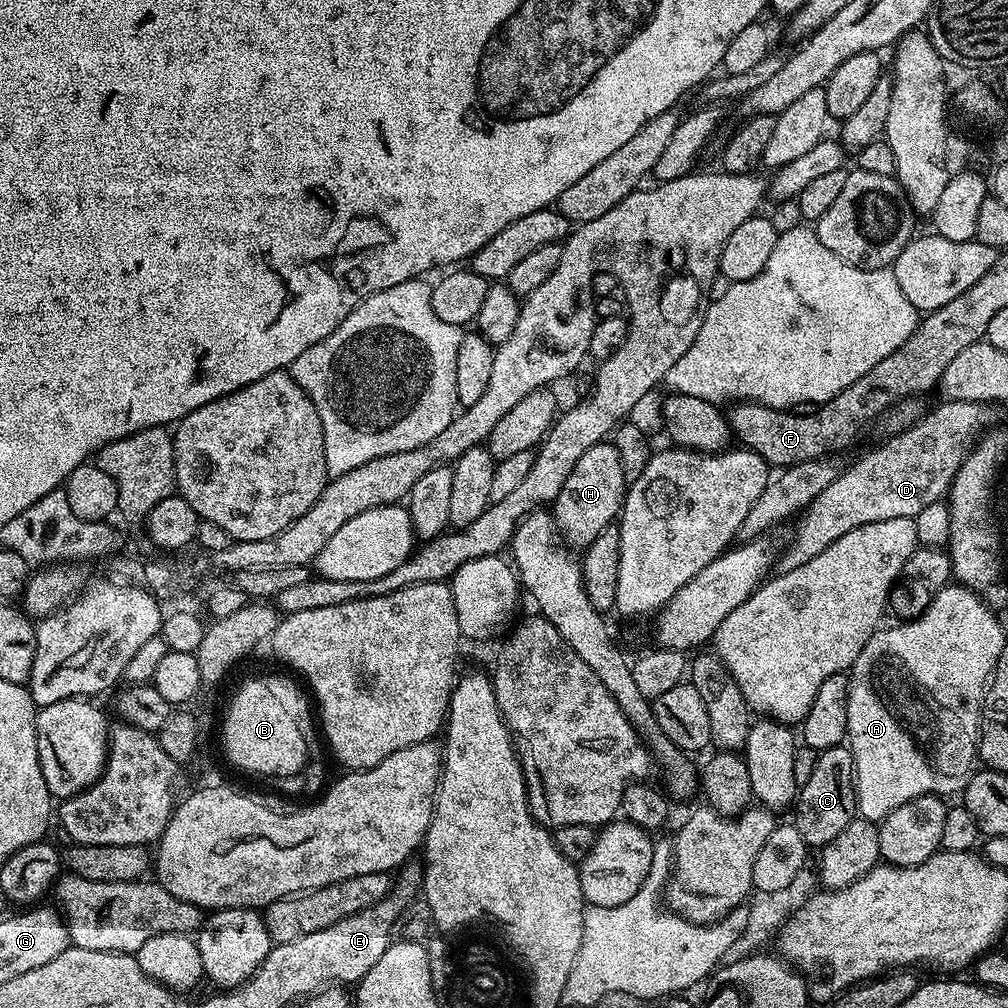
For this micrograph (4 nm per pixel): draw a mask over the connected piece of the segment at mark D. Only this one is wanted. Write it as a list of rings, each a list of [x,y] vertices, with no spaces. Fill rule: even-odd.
[[[945,400],[938,404],[933,412],[925,414],[924,420],[917,419],[901,427],[885,444],[878,445],[854,461],[849,468],[847,465],[840,476],[834,478],[834,482],[830,482],[829,488],[822,490],[822,494],[814,498],[812,505],[805,508],[802,513],[804,521],[796,528],[796,541],[785,552],[783,549],[779,553],[774,565],[777,573],[798,570],[798,566],[806,566],[810,558],[822,554],[826,546],[842,538],[842,534],[850,534],[850,530],[858,526],[870,526],[870,522],[886,522],[890,518],[914,518],[921,510],[926,510],[930,502],[938,502],[947,497],[952,480],[958,474],[964,459],[971,454],[977,440],[984,435],[986,429],[997,423],[996,408],[991,403],[980,402]]]

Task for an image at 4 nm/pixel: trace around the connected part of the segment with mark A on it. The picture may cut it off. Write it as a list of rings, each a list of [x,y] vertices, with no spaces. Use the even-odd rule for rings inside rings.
[[[949,586],[942,588],[939,594],[930,602],[930,606],[916,620],[905,620],[893,623],[893,628],[881,627],[862,646],[862,654],[852,663],[848,677],[848,705],[846,706],[846,726],[848,738],[846,746],[852,751],[852,770],[856,777],[856,811],[865,820],[879,822],[884,820],[898,806],[910,802],[919,796],[938,796],[949,798],[963,793],[970,778],[978,771],[980,760],[980,709],[984,706],[984,693],[988,691],[989,683],[996,671],[996,663],[1006,647],[1004,628],[989,605],[977,596],[971,588]]]

